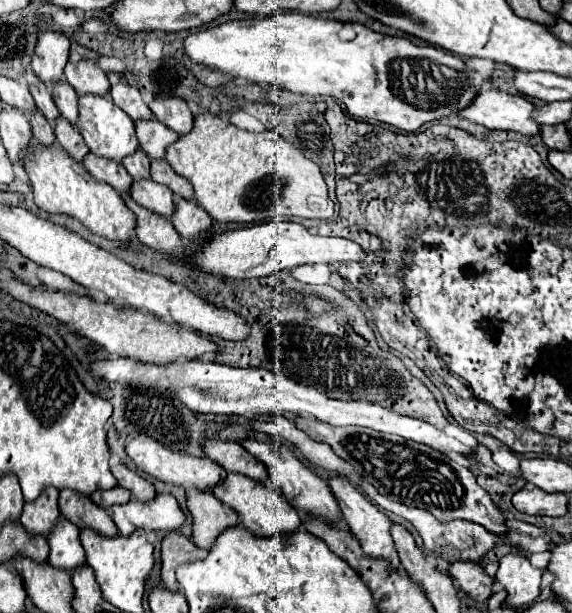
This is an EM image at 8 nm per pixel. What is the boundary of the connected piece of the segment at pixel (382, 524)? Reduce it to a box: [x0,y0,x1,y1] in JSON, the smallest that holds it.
[329,475,399,567]

